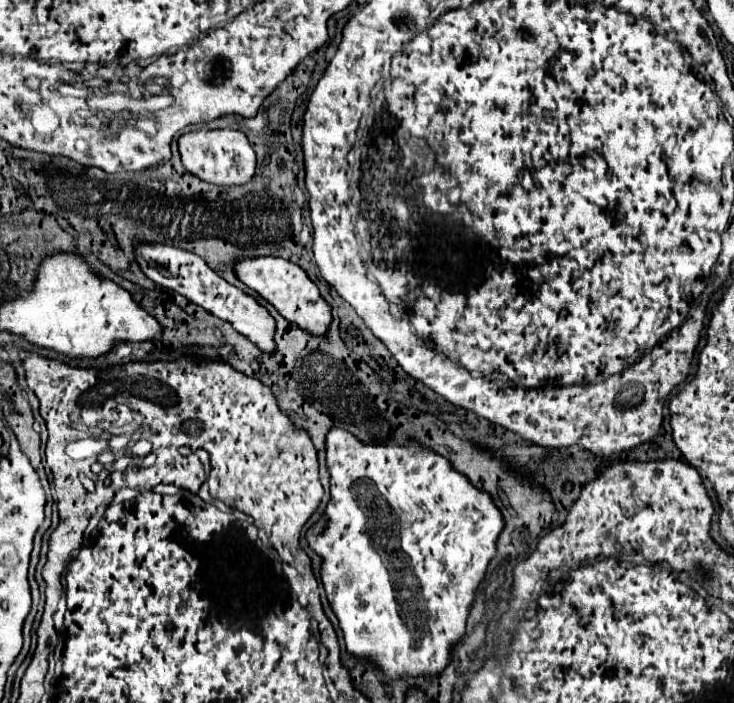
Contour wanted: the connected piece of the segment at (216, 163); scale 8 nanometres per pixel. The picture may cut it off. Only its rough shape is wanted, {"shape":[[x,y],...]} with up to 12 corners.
{"shape":[[235,129],[179,139],[185,169],[221,185],[255,175],[255,151]]}

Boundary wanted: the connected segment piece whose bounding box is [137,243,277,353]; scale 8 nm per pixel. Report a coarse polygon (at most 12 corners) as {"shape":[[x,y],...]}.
{"shape":[[137,247],[143,273],[275,353],[275,319],[203,259]]}

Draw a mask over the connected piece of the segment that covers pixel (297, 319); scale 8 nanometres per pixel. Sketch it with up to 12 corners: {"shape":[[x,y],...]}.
{"shape":[[245,259],[237,277],[327,339],[331,305],[295,263]]}

